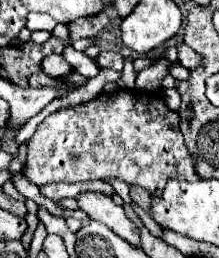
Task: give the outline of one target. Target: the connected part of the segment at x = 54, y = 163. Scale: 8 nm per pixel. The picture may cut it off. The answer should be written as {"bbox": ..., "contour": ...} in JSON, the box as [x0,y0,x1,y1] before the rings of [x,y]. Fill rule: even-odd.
{"bbox":[24,89,200,195],"contour":[[[118,89],[92,101],[60,109],[48,115],[28,141],[24,175],[30,183],[76,183],[116,177],[128,185],[140,185],[152,195],[162,195],[170,179],[200,181],[192,155],[178,127],[180,117],[168,109],[160,93]]]}

